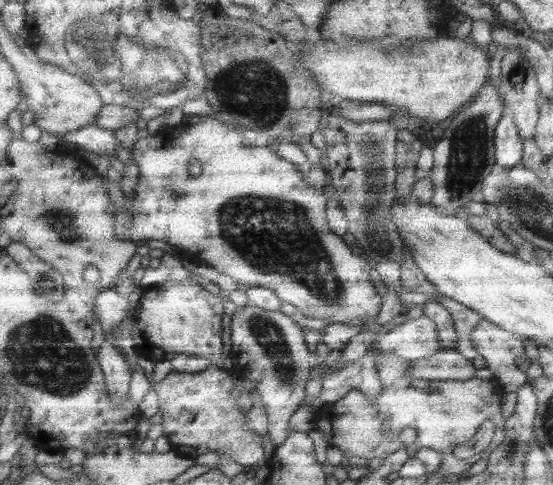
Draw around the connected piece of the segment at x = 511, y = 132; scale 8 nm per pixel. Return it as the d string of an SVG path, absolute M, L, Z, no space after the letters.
M505 108L494 130L495 164L503 169L521 165L522 141L511 112Z

